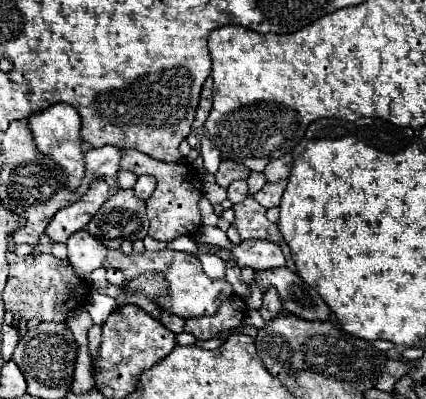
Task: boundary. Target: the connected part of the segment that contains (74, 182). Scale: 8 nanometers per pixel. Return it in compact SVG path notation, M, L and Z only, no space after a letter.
M55 103L55 105L49 105L47 109L41 109L37 113L33 113L29 119L27 119L27 125L33 133L33 139L39 147L39 151L47 157L51 157L57 165L61 165L67 175L69 175L69 189L77 189L81 179L83 179L83 151L81 151L81 137L79 137L79 129L81 129L81 117L79 113L67 105L67 103Z

